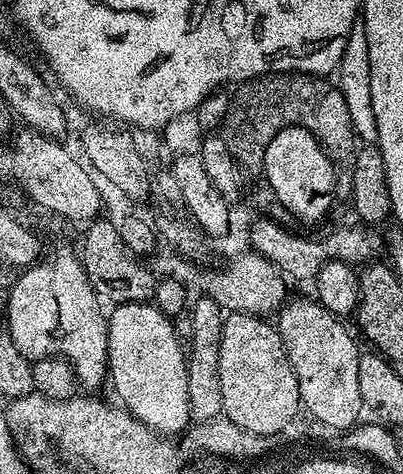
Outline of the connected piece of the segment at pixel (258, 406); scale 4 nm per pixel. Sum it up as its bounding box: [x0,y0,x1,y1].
[219,313,299,437]

